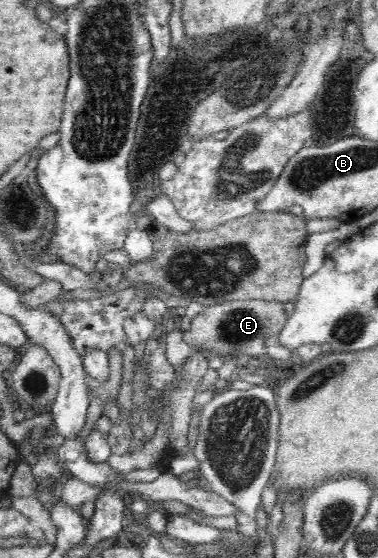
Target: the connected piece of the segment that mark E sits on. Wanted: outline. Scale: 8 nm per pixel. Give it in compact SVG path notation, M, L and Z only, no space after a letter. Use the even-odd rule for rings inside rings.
M248 299L228 301L205 307L190 320L190 329L182 331L183 340L194 352L200 352L208 358L220 356L241 359L245 355L250 359L267 359L265 342L277 336L284 328L289 315L284 304L278 300Z

